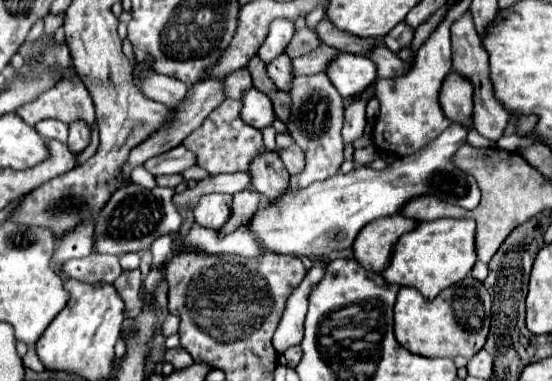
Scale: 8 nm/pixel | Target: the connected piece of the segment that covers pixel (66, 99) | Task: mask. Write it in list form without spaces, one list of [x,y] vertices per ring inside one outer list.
[[[64,78],[48,92],[40,94],[34,102],[28,106],[18,108],[20,118],[34,126],[36,120],[44,118],[58,118],[66,124],[76,122],[80,118],[82,122],[88,122],[90,128],[94,128],[94,104],[86,90],[86,86],[80,82],[80,78]]]

